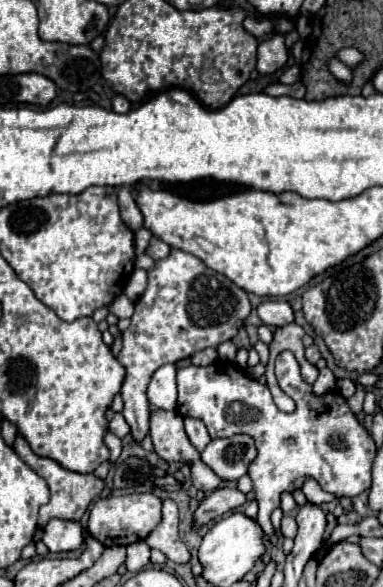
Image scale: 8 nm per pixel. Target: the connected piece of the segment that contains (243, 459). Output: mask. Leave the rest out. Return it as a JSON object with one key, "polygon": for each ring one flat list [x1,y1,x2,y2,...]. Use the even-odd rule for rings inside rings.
{"polygon":[[246,434,212,440,202,452,202,460,222,480,238,480,240,476,244,476,254,458,256,458,256,444,252,436]]}

